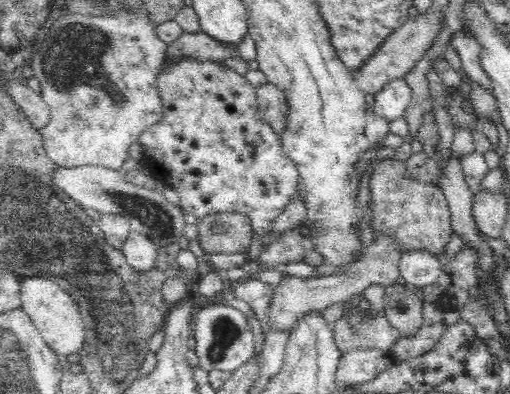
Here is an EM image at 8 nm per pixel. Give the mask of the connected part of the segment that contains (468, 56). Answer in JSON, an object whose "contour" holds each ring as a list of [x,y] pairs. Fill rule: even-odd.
{"contour":[[[459,29],[453,34],[453,37],[449,40],[449,44],[458,51],[466,76],[493,94],[494,85],[492,79],[486,74],[482,66],[481,52],[483,51],[483,46],[478,43],[478,40],[467,38],[465,32]]]}

